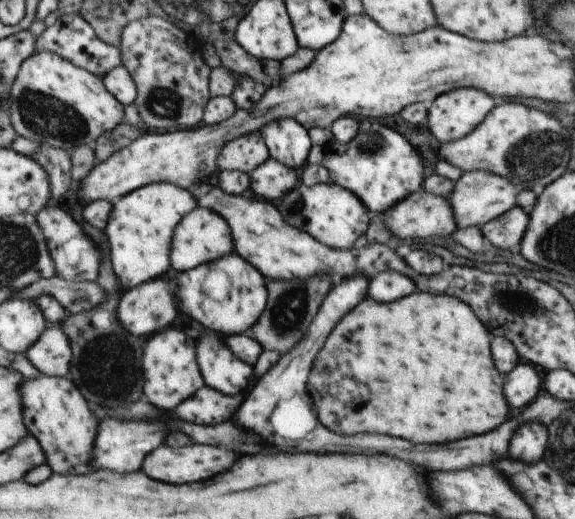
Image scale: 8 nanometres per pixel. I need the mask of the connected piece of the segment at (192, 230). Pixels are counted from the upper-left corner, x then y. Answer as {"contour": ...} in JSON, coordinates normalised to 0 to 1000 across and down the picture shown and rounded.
{"contour":[[[357,399],[343,401],[336,405],[336,412],[329,412],[329,420],[322,420],[322,428],[315,428],[315,435],[308,435],[308,474],[301,474],[301,516],[318,524],[346,509],[360,509],[391,489],[402,489],[407,486],[405,478],[409,466],[402,459],[398,432],[377,408]]]}

